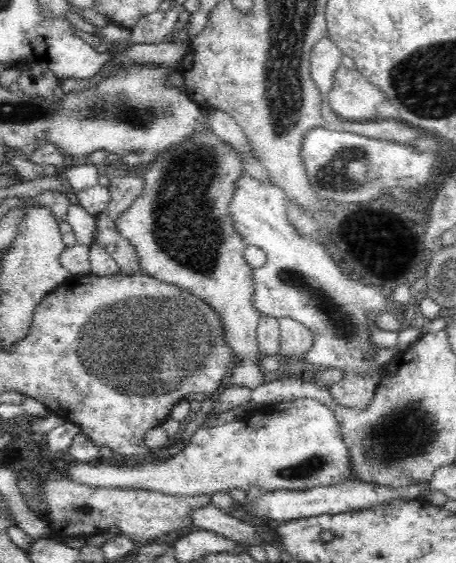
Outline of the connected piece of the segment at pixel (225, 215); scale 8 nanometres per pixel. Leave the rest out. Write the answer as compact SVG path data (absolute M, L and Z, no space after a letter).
M210 125L203 127L193 139L169 149L163 155L157 155L150 162L149 171L145 173L145 189L117 219L117 230L135 248L142 274L149 274L163 283L180 287L208 303L219 314L225 342L234 355L230 383L233 387L236 385L255 389L268 381L260 365L262 354L256 339L260 313L253 307L254 271L244 259L247 245L231 220L231 201L237 189L237 181L243 174L247 174L241 161L236 149L216 136Z

